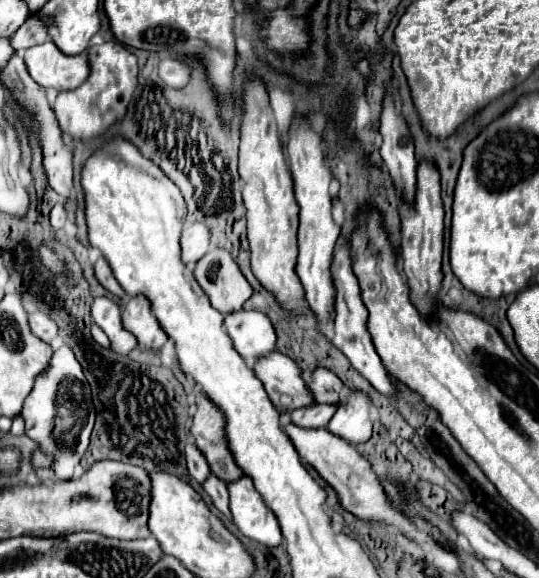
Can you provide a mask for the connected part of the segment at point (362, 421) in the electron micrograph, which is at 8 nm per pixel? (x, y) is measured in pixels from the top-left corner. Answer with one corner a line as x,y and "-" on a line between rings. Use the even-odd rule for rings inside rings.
347,389
347,399
337,407
333,419
329,421
329,431
347,439
354,446
365,443
371,437
371,407
373,401
367,393
359,389

